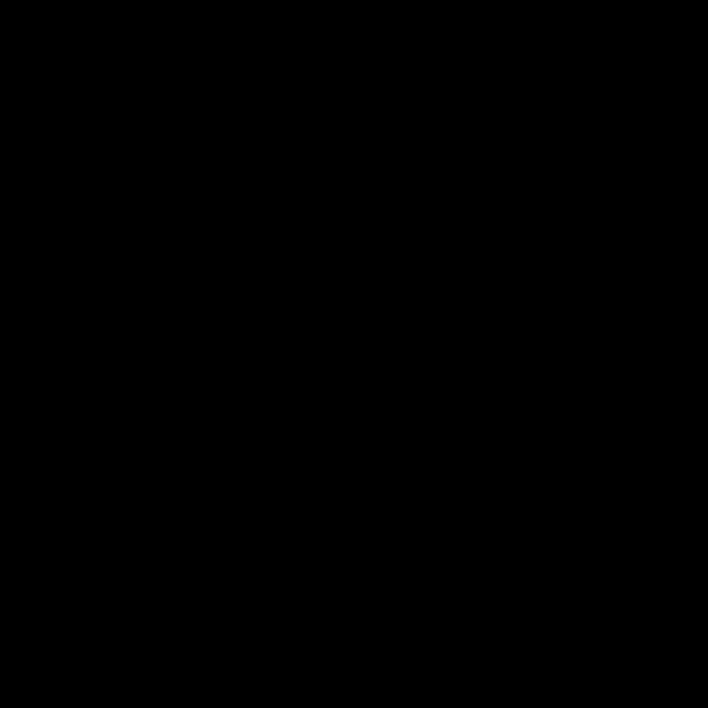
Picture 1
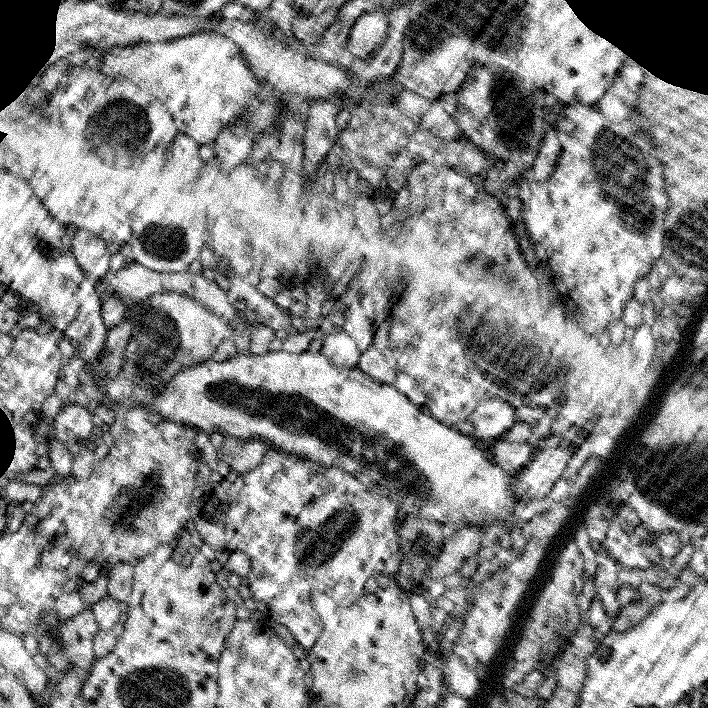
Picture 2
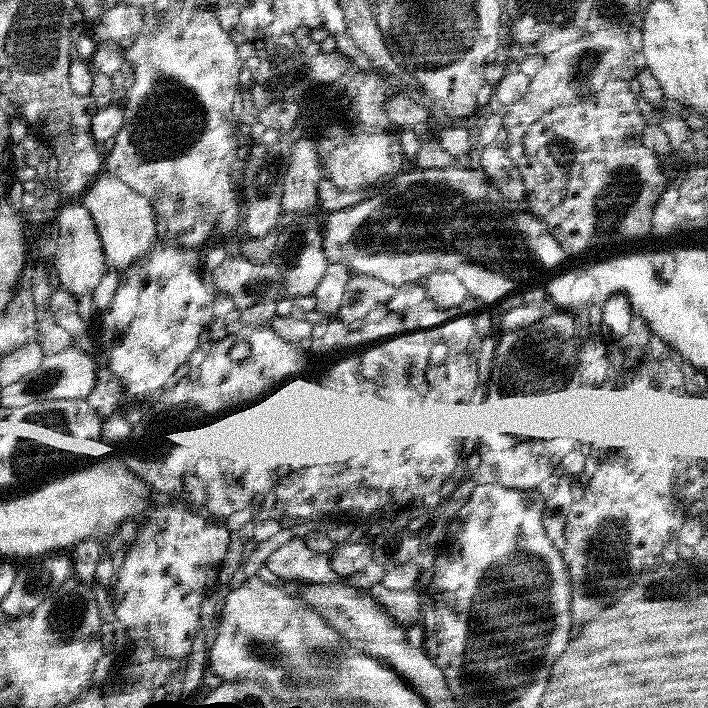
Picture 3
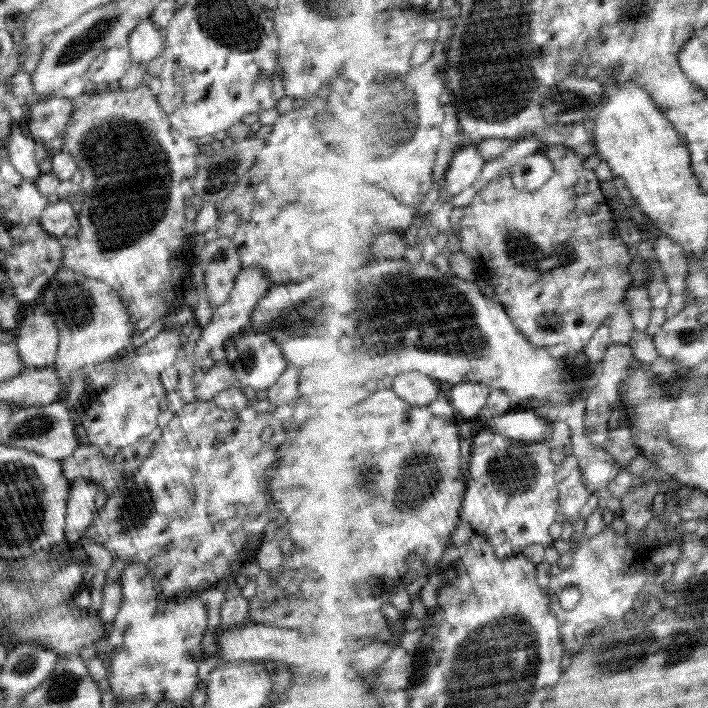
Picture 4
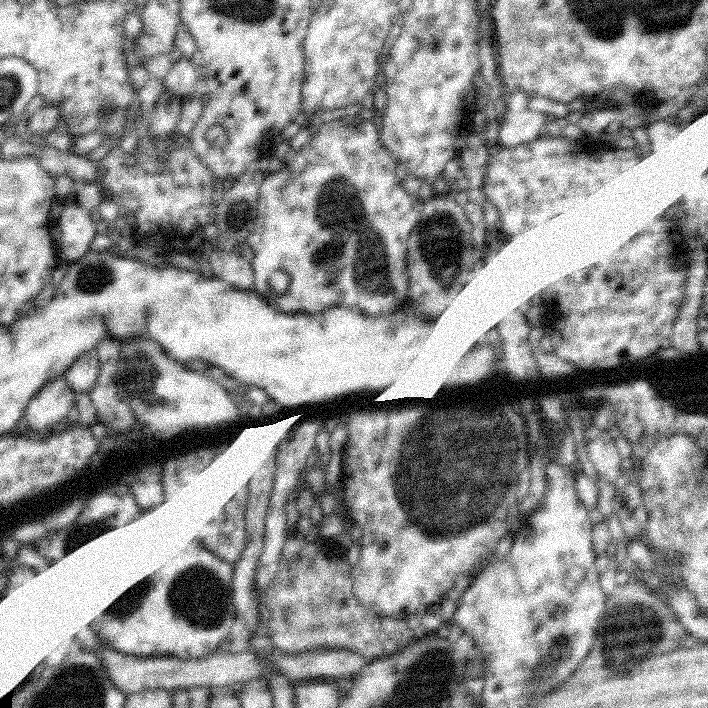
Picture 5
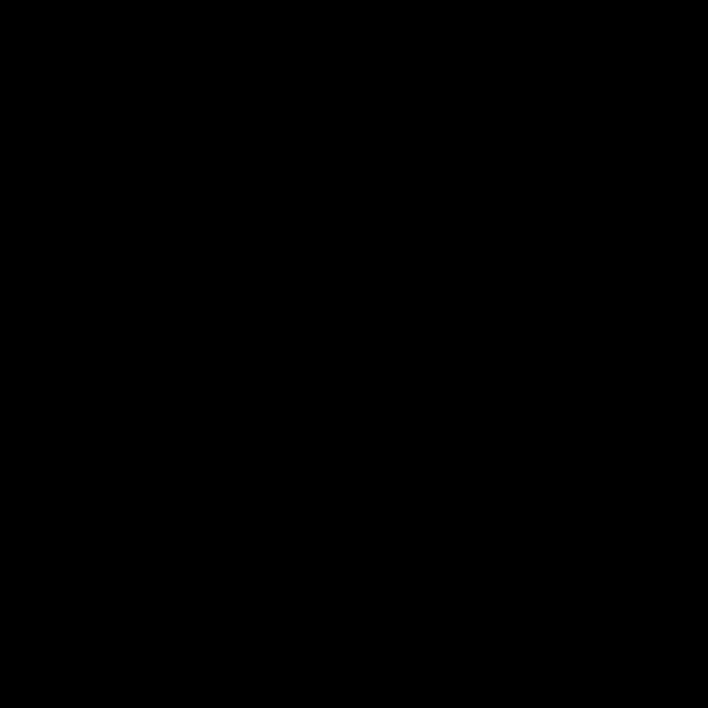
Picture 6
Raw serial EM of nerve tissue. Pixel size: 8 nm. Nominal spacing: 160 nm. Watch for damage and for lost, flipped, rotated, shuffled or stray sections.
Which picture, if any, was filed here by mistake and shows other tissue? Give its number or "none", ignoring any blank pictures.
none

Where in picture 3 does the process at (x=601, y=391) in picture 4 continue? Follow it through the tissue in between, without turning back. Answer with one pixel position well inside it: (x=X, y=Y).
(x=616, y=318)

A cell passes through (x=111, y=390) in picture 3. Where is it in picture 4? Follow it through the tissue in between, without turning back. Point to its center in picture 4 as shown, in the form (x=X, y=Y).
(x=87, y=463)

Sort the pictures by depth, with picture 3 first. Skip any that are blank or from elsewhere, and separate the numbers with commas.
3, 4, 2, 5

